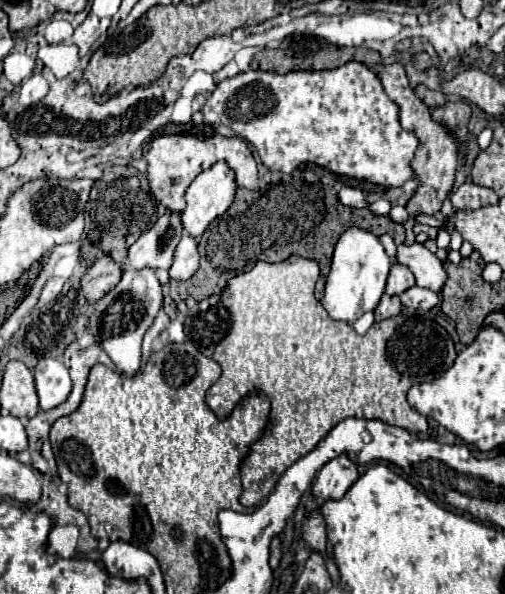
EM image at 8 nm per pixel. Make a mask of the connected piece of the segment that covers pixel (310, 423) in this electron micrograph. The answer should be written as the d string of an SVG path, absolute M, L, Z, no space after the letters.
M290 256L282 262L258 262L252 270L234 276L220 296L198 302L196 310L190 310L184 322L186 334L194 346L222 366L220 380L206 394L206 404L220 420L228 418L232 408L250 392L264 392L272 400L272 420L262 438L252 446L254 450L242 462L242 506L260 506L274 490L284 470L314 450L338 422L350 416L382 420L412 434L426 432L428 422L406 402L406 390L414 384L440 378L456 360L450 334L440 324L422 316L398 314L380 324L372 324L364 336L356 334L350 324L332 320L324 306L314 298L318 274L318 262L300 256Z

